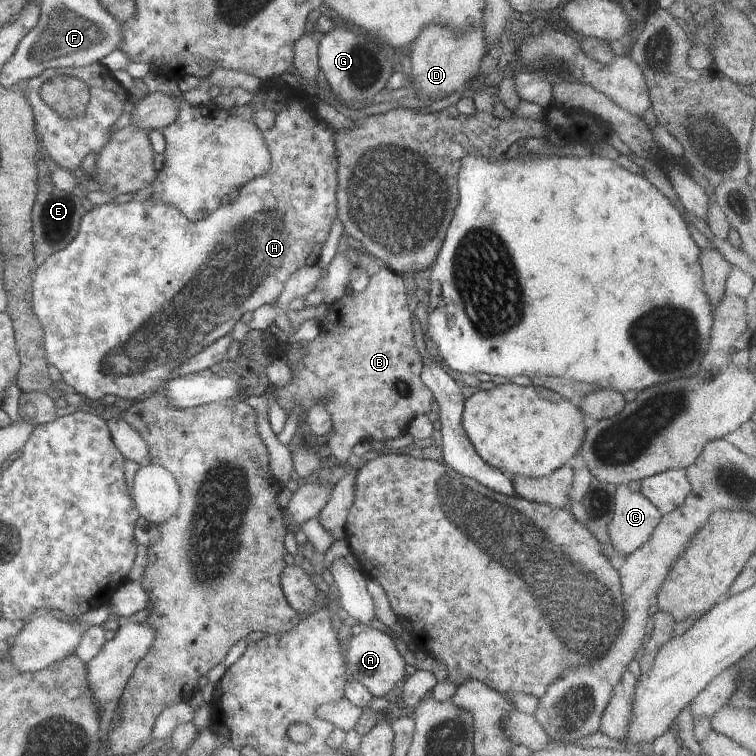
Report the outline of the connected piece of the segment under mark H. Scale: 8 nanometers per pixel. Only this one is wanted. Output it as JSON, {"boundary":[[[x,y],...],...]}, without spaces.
{"boundary":[[[294,100],[288,101],[287,105],[277,112],[275,126],[262,132],[271,156],[270,170],[244,186],[236,202],[220,206],[208,218],[203,218],[198,222],[192,222],[182,216],[176,207],[154,201],[152,198],[146,199],[145,202],[129,202],[126,198],[121,198],[101,208],[93,206],[88,213],[82,215],[74,240],[61,251],[52,253],[36,268],[33,274],[31,297],[33,298],[33,313],[40,321],[44,337],[45,360],[58,368],[62,374],[62,384],[65,384],[69,390],[92,400],[103,398],[106,394],[114,394],[126,400],[139,400],[144,396],[159,392],[163,384],[172,378],[173,368],[192,358],[220,337],[230,334],[245,311],[255,311],[265,304],[276,303],[276,298],[293,272],[302,266],[318,264],[322,246],[337,216],[335,194],[338,184],[338,161],[335,134],[330,126],[325,125],[324,121],[317,119],[317,116],[307,109],[304,102]]]}

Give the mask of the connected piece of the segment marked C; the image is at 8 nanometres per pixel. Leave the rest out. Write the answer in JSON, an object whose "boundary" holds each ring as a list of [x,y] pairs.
{"boundary":[[[620,485],[615,492],[615,510],[607,533],[613,550],[631,555],[644,546],[661,519],[661,512],[640,491]]]}

